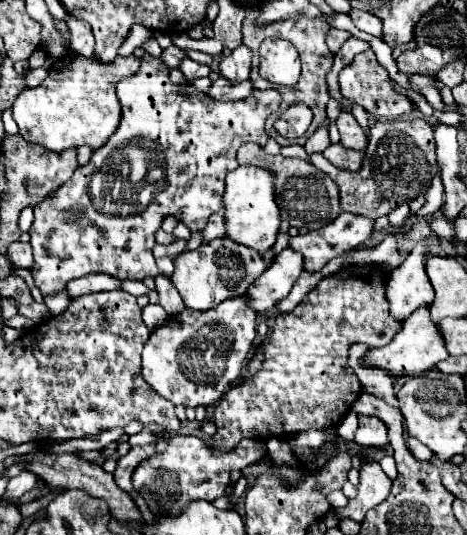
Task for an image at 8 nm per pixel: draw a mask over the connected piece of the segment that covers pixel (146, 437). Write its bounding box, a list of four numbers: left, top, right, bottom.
[129,427,157,447]

